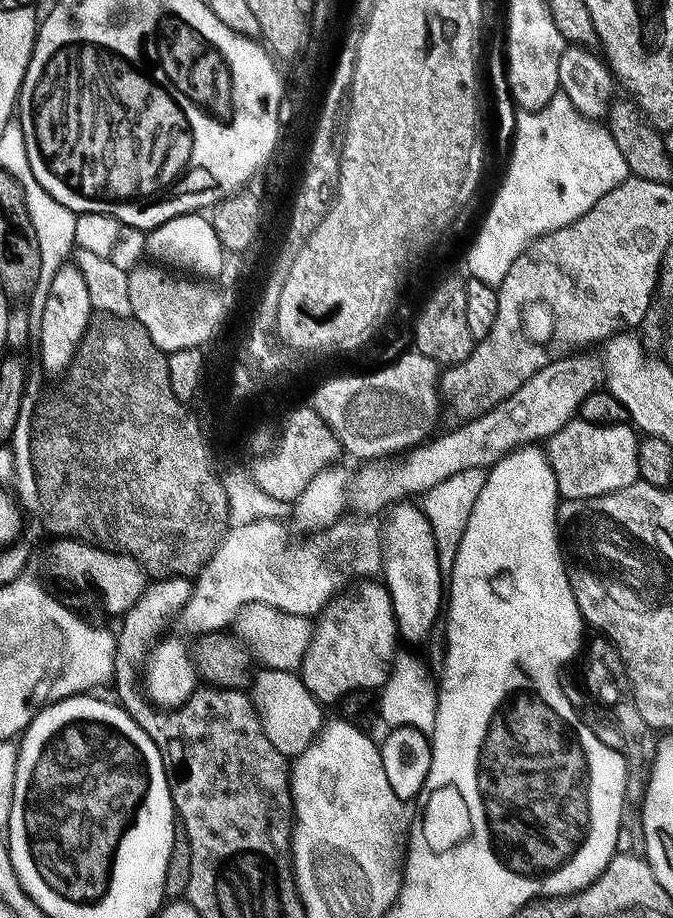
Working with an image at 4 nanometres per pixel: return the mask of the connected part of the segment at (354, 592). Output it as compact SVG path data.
M366 578L358 588L343 591L333 599L332 603L324 609L322 615L315 621L312 630L312 642L308 647L308 654L302 665L302 679L306 690L314 694L314 698L321 705L335 705L337 702L349 696L351 692L357 692L360 688L384 687L388 675L396 662L398 649L396 642L400 635L399 627L396 625L395 610L391 602L391 595L383 583L375 584Z

